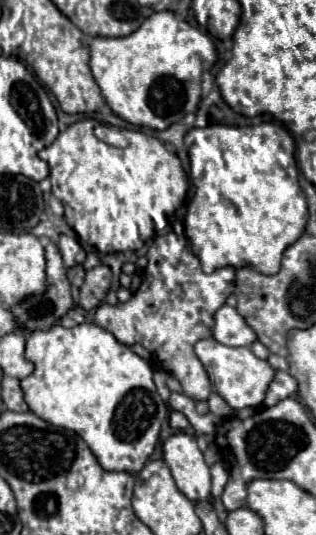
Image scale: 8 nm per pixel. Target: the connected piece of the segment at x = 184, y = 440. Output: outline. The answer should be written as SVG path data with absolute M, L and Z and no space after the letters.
M175 432L163 442L163 460L171 468L177 488L193 502L213 502L211 472L205 464L197 438L187 432Z

